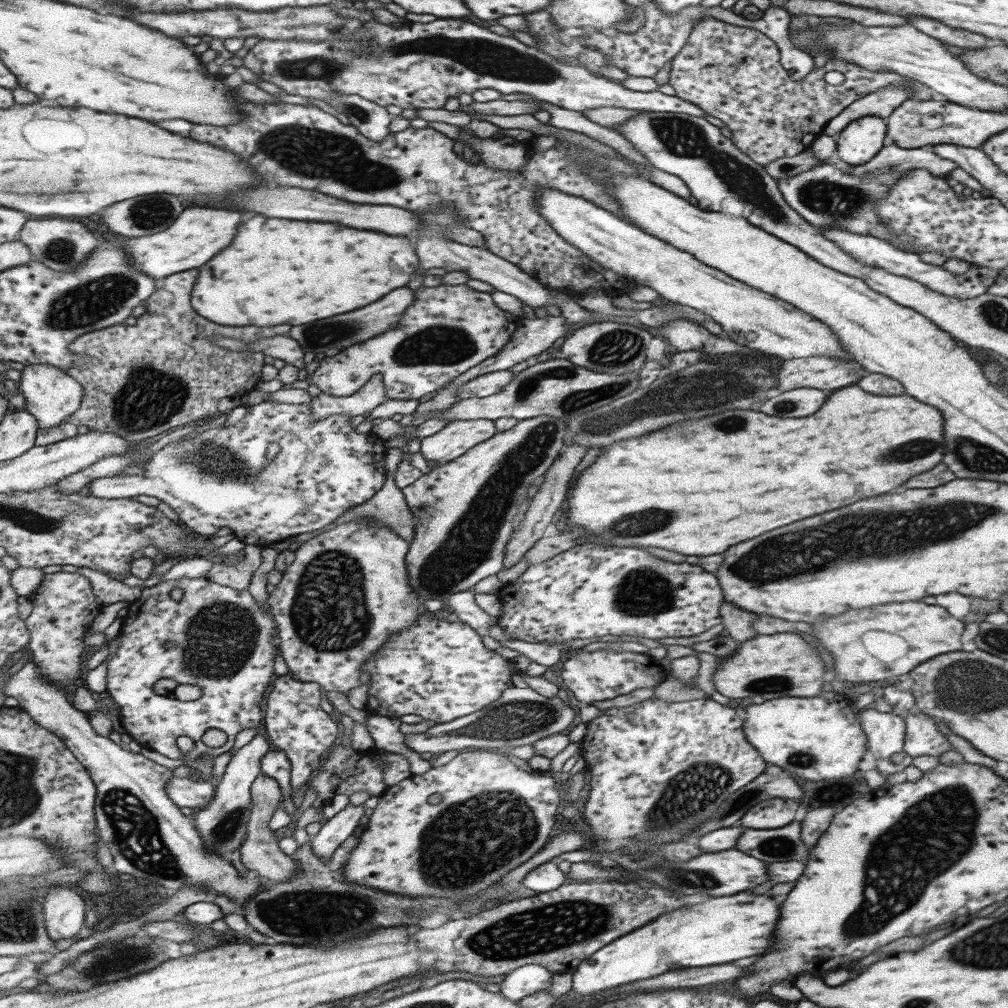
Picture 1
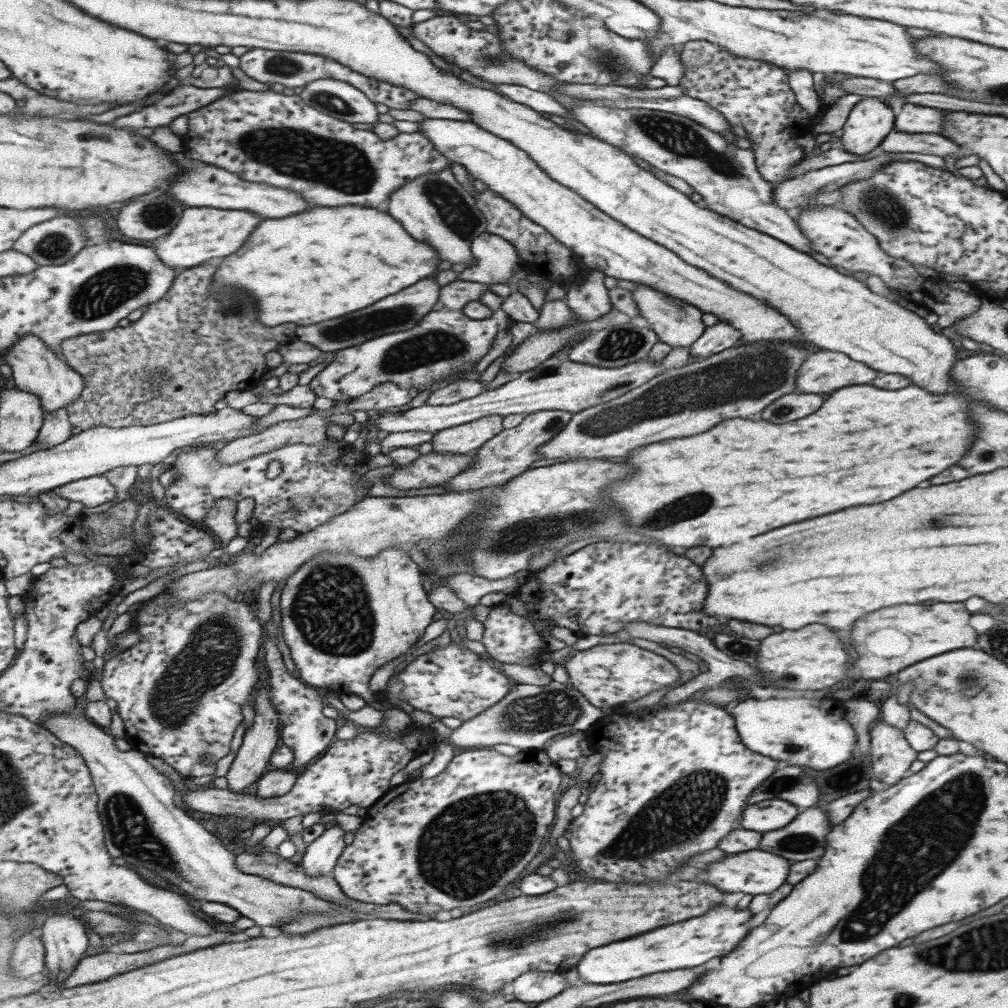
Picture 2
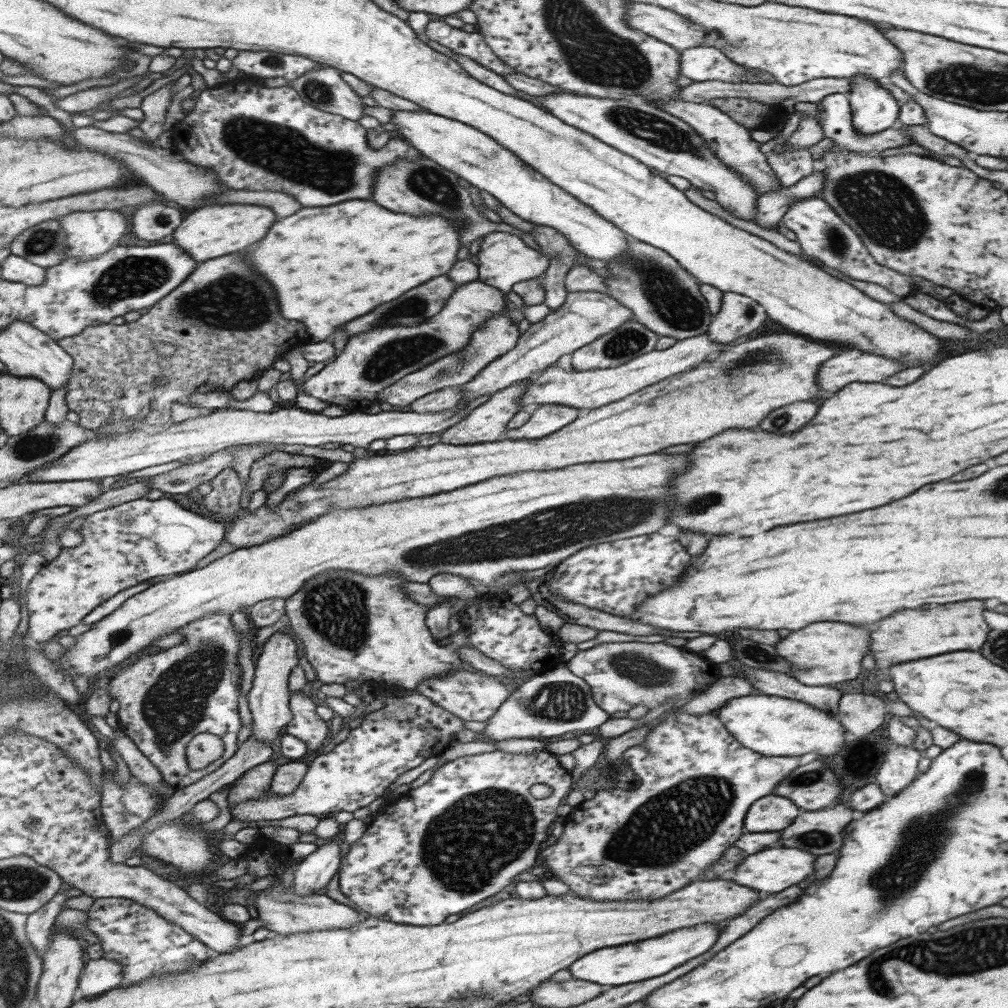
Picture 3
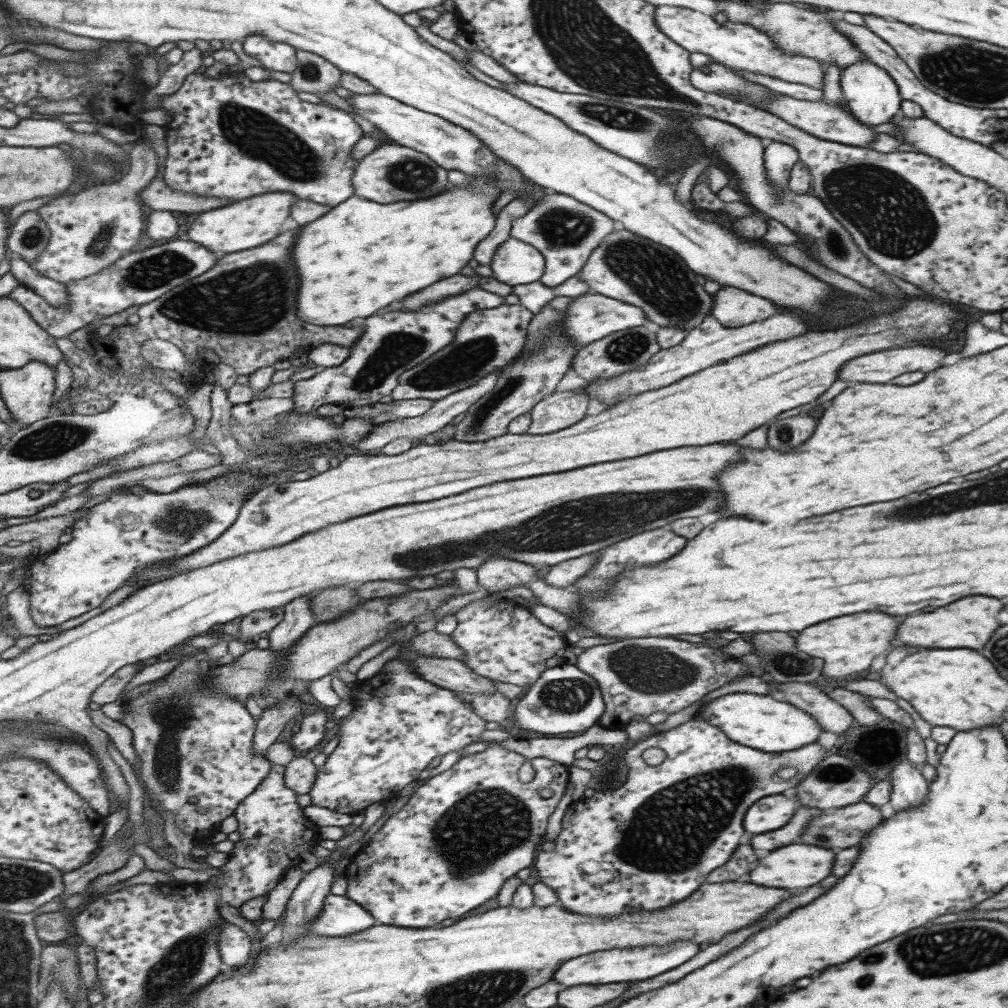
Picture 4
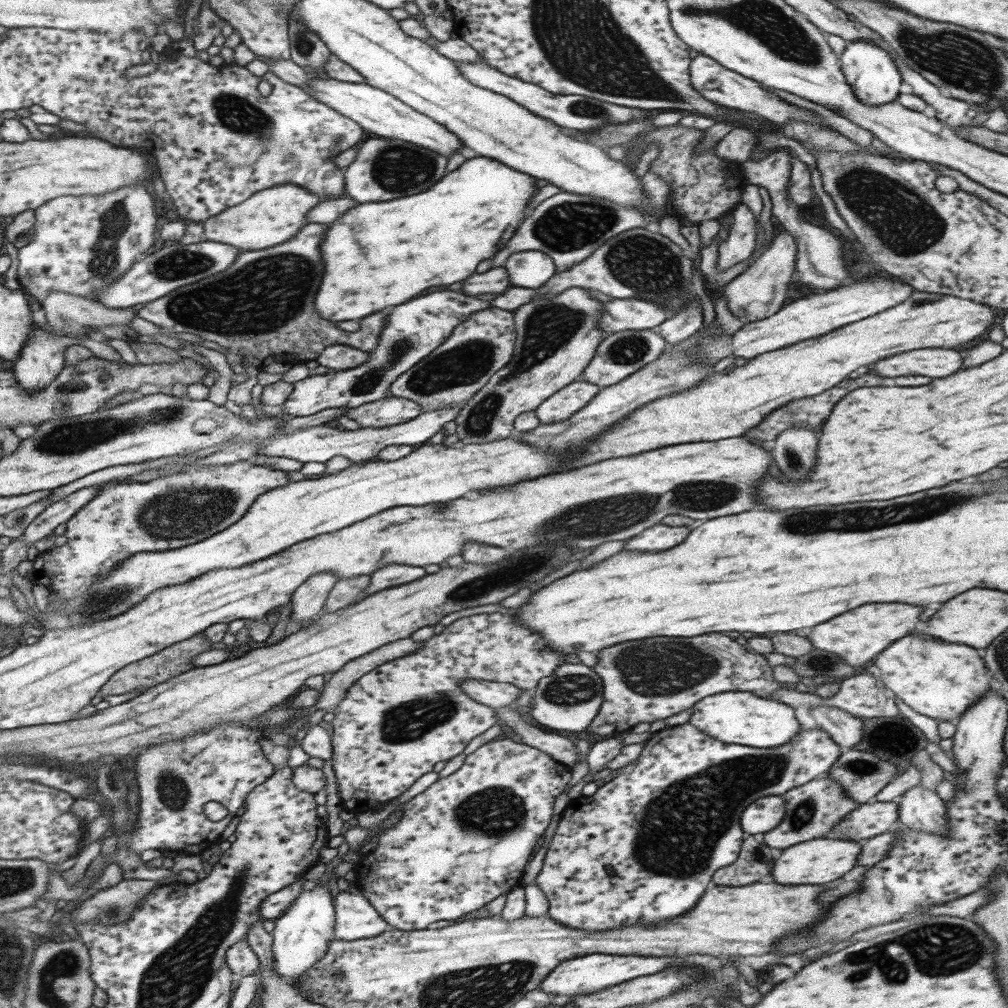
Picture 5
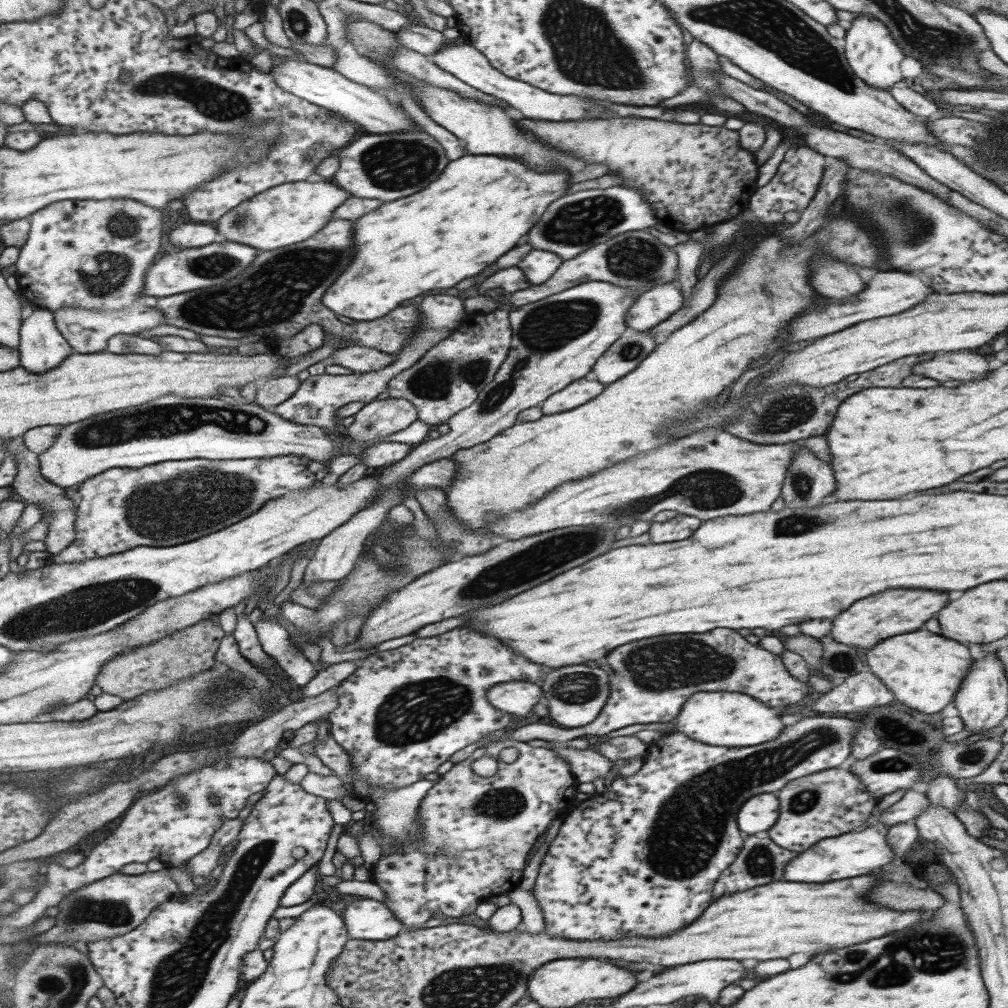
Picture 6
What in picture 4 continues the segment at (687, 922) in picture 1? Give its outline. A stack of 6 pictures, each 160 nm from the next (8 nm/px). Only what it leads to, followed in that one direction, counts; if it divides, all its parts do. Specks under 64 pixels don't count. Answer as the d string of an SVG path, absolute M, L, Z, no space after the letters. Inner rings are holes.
M673 942L673 946L645 946L633 950L603 950L601 954L587 954L581 958L571 958L563 962L552 976L553 981L563 987L581 984L611 984L611 982L631 982L631 980L647 980L651 976L663 974L683 962L687 962L693 954L699 952L699 946L693 942Z

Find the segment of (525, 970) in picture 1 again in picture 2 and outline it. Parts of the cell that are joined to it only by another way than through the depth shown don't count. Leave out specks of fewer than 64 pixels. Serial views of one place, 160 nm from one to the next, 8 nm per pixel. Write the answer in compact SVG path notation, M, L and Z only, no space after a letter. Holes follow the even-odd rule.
M529 971L520 974L516 980L513 980L507 990L513 994L517 1001L538 1003L553 998L567 986L568 984L559 972Z

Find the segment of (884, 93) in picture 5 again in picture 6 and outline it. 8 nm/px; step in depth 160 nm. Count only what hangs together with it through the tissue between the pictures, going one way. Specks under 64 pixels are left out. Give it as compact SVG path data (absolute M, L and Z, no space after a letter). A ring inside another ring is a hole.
M863 14L855 16L850 24L845 25L843 43L843 54L850 66L851 73L855 73L867 86L885 90L903 79L899 63L904 56L893 40L890 30L886 29L877 18L869 18Z

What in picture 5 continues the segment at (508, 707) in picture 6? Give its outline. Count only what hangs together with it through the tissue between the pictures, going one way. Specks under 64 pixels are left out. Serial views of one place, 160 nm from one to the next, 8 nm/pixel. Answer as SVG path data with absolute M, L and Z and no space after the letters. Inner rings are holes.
M474 678L462 680L460 687L471 700L492 709L515 706L514 700L522 691L509 683L475 680Z

